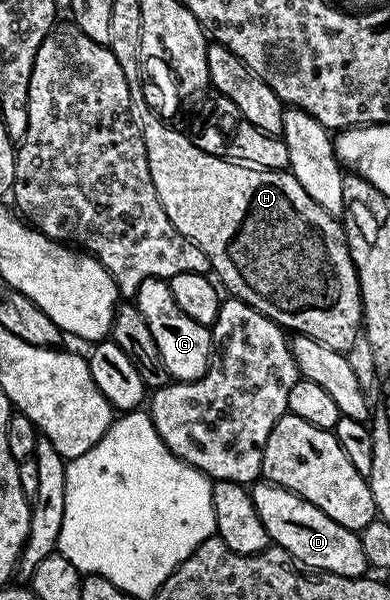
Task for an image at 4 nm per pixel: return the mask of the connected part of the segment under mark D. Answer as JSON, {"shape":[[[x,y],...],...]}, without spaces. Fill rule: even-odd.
{"shape":[[[264,481],[252,484],[251,494],[255,513],[259,513],[259,521],[263,521],[263,529],[267,529],[270,540],[287,549],[293,558],[303,561],[303,565],[352,579],[362,578],[370,570],[360,534],[339,525],[339,521],[331,521],[331,517],[311,505],[311,501]]]}

